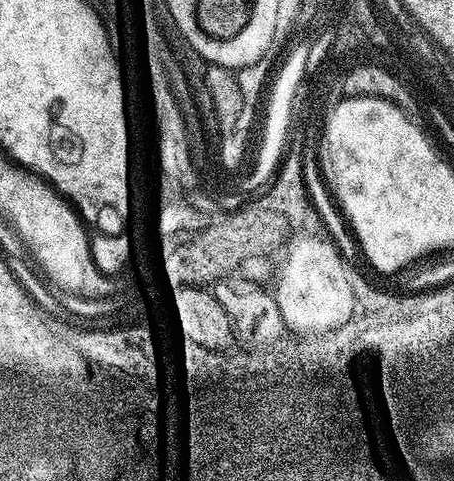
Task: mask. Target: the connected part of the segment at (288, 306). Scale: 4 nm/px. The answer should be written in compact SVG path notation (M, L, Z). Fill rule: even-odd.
M307 239L296 242L289 250L289 258L281 269L281 278L277 281L277 300L275 306L285 321L285 328L291 333L295 329L304 330L311 335L320 335L320 331L335 331L351 319L351 309L355 308L350 296L351 286L346 284L342 273L342 250L337 250L326 239Z

